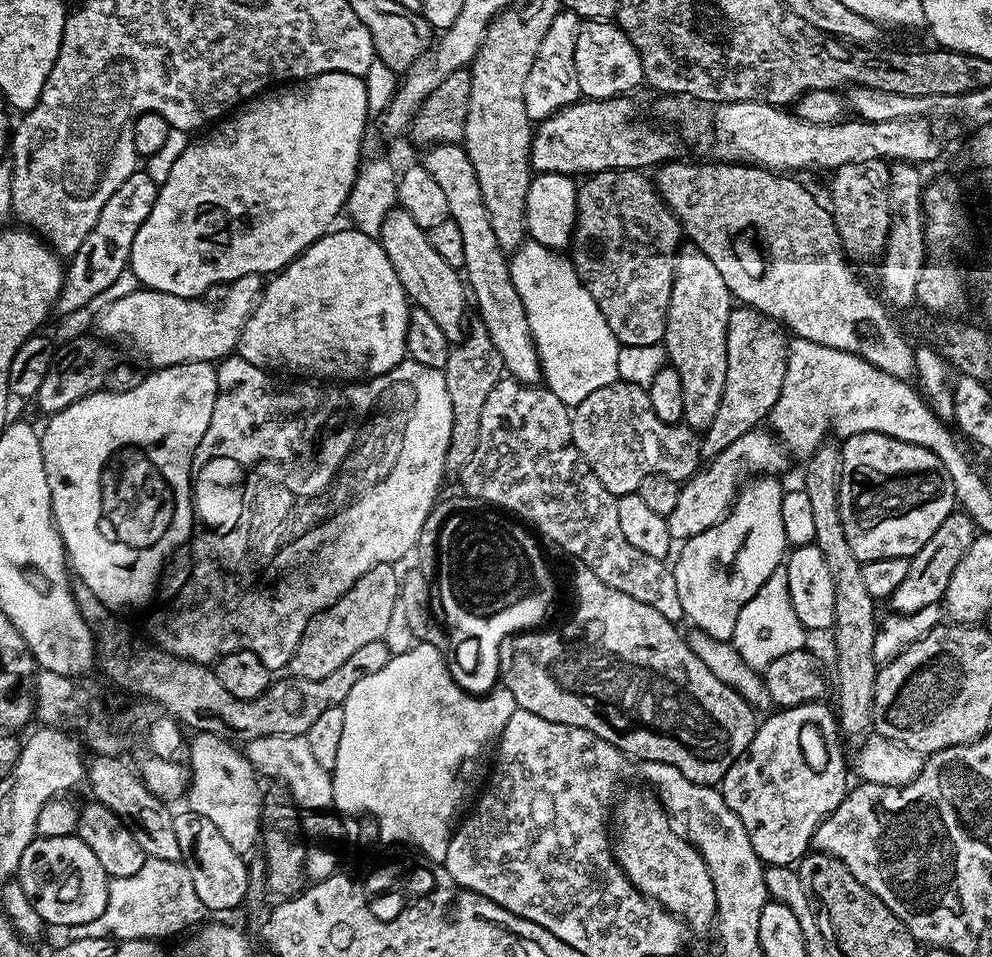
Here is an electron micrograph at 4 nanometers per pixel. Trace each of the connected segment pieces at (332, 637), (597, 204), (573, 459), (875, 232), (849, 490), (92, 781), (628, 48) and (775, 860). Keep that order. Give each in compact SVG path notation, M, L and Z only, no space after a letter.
M379 564L354 582L346 594L342 594L329 608L323 608L302 630L298 646L290 658L287 671L298 678L326 678L333 670L338 670L346 658L350 658L369 642L378 642L390 626L390 617L394 615L394 606L400 602L401 573L390 564Z
M617 168L611 172L598 172L587 177L585 184L581 183L576 189L576 225L572 231L570 245L570 259L576 267L576 273L581 282L590 290L594 302L598 302L598 310L602 310L602 318L614 330L614 338L618 338L620 345L628 346L654 346L663 341L666 334L666 314L670 306L670 292L676 273L676 257L682 247L682 229L680 221L676 219L671 208L665 200L661 200L659 191L651 179L648 180L643 171L634 168Z
M502 378L497 382L486 397L486 406L482 406L482 434L478 438L478 450L474 450L474 458L470 458L470 462L466 462L464 469L458 473L458 480L464 483L462 492L465 497L485 500L488 503L485 505L495 506L527 522L541 537L544 535L546 539L553 540L562 551L580 556L576 557L579 563L590 566L590 570L594 570L606 586L622 590L622 594L630 594L630 598L638 598L638 602L654 606L654 610L668 620L680 622L685 619L671 567L665 561L650 558L650 554L642 554L642 550L626 542L616 507L609 507L608 512L592 512L592 495L598 492L600 483L594 470L590 470L574 446L568 405L563 404L546 386L522 384L511 378Z
M875 158L862 162L850 162L835 169L832 176L832 204L830 211L834 226L838 230L840 245L849 261L857 265L879 261L888 245L892 211L890 210L891 167L885 161Z
M863 432L862 434L854 434L847 437L843 441L840 457L842 458L842 478L840 479L842 526L846 529L846 542L850 542L850 550L854 550L854 554L861 562L877 560L878 558L898 558L899 556L911 558L916 556L918 550L922 550L922 546L926 546L926 542L930 542L930 537L934 535L934 530L938 530L938 526L942 526L942 522L946 522L946 518L957 507L954 482L950 482L950 474L946 470L946 466L933 452L926 450L922 446L914 446L910 442L895 440L886 434Z
M93 755L86 764L86 784L92 787L95 803L106 806L118 814L132 829L134 838L138 838L138 846L142 846L145 857L179 861L178 838L174 834L174 812L165 801L144 785L137 769L132 768L120 756Z
M581 20L578 42L574 42L574 66L578 70L578 86L581 97L590 100L615 100L618 96L628 96L639 84L645 83L642 58L634 46L634 42L630 42L628 35L615 22Z
M817 702L815 704L799 704L793 708L780 708L776 710L773 716L768 716L759 721L754 738L750 742L750 746L744 754L736 759L730 766L730 770L724 775L722 781L722 791L726 806L730 806L730 810L734 810L734 814L738 814L738 822L742 822L742 826L746 826L746 834L750 838L750 846L754 846L754 850L758 854L758 858L763 860L765 865L782 864L785 866L795 865L804 859L806 853L812 848L812 835L814 830L818 830L821 822L828 817L831 812L838 810L838 806L844 800L850 791L850 783L848 784L848 772L850 776L850 760L844 757L844 748L840 745L840 736L842 737L842 729L835 711L832 712L827 708L827 703Z

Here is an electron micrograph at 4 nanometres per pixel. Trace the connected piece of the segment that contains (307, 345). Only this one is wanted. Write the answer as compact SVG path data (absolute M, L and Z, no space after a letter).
M352 226L336 231L315 240L301 256L265 283L256 308L240 334L238 354L246 362L292 378L363 382L394 370L394 366L404 361L410 301L402 282L398 282L398 274L394 274L394 266L390 266L390 258L386 258L386 250L379 239L368 237Z

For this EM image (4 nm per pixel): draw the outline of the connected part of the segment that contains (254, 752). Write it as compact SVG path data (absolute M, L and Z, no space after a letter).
M307 735L254 738L243 745L242 751L261 777L280 776L279 783L288 789L292 801L302 813L302 831L305 837L332 836L338 832L337 817L324 813L332 808L332 774L314 762Z

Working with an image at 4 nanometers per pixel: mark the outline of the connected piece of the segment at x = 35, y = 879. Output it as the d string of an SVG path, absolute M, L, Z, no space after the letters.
M76 834L32 840L30 846L26 846L26 854L22 854L18 879L45 925L61 923L66 928L92 922L107 904L110 878L106 870L102 870L102 862L98 862L94 850Z

